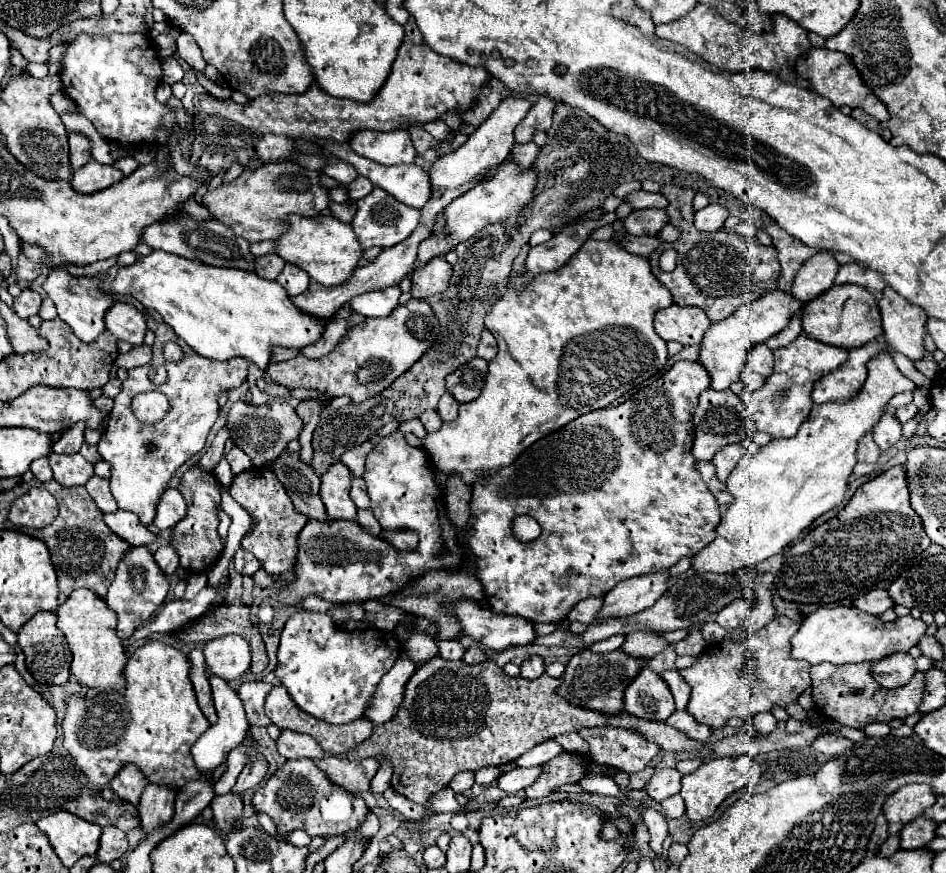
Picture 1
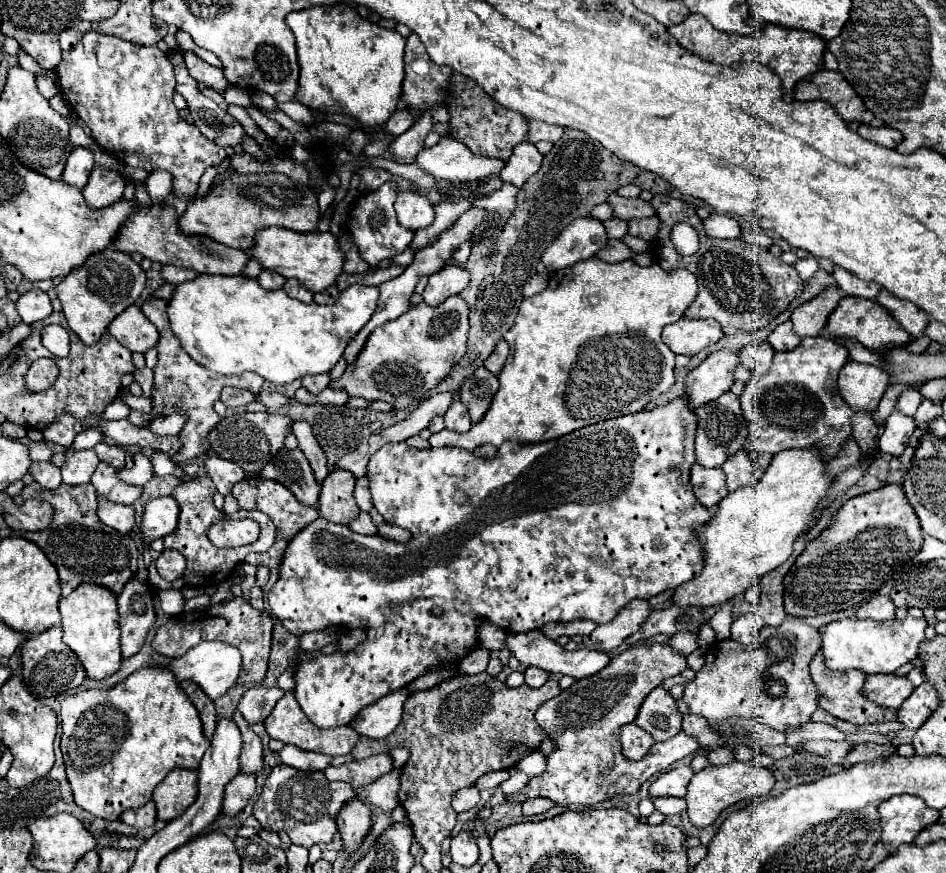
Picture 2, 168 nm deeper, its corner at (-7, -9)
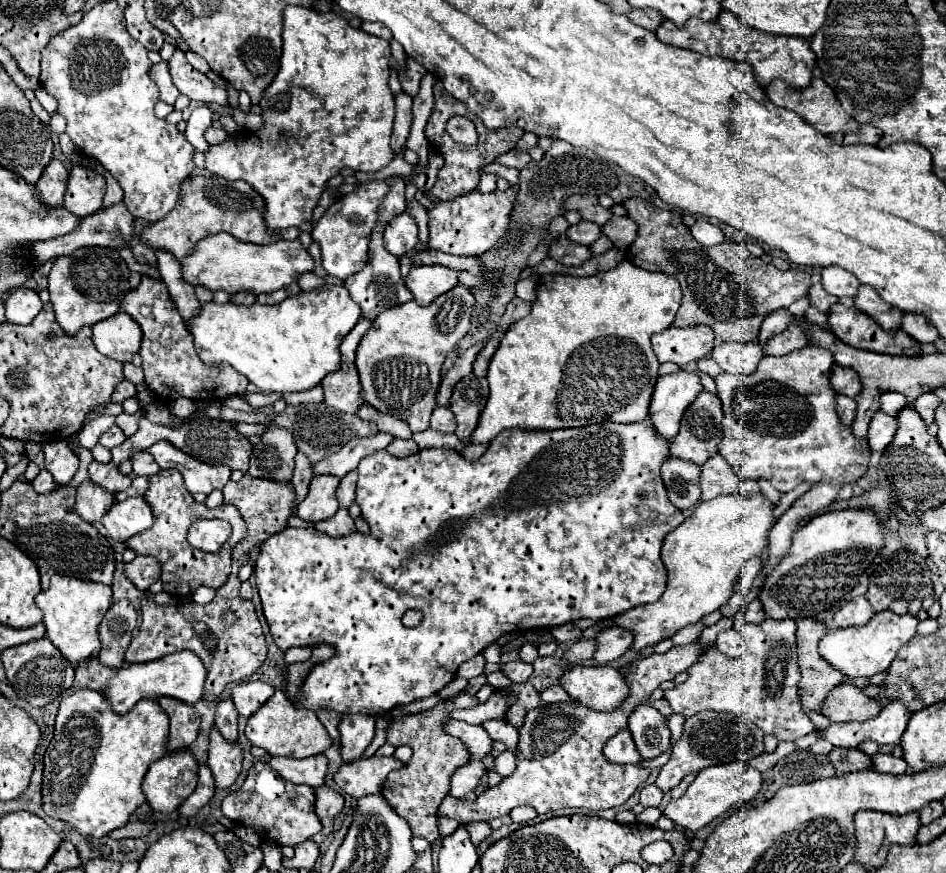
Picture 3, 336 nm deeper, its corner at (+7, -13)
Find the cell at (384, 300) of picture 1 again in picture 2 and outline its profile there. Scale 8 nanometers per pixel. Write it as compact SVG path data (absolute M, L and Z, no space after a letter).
M198 276L192 282L178 286L168 302L168 316L174 334L180 338L184 350L202 366L218 374L254 372L272 384L290 384L308 374L330 372L342 358L346 344L364 328L376 310L378 288L352 284L342 290L334 304L320 306L316 302L304 304L290 298L284 290L264 290L256 278L244 276Z

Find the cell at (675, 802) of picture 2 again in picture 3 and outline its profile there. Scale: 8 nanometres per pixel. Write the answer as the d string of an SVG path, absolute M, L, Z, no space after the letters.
M650 784L650 786L640 790L640 802L634 806L632 811L637 816L640 812L644 812L646 808L650 808L650 806L658 808L660 802L662 802L662 792L654 784Z

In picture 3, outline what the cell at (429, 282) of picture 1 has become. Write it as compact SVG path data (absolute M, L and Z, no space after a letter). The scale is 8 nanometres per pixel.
M446 266L410 268L410 274L406 278L406 286L420 306L428 306L434 298L442 296L458 284L458 272Z

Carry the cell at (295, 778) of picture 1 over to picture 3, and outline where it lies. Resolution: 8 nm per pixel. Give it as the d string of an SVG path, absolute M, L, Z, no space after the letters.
M256 762L250 768L242 788L224 798L222 812L234 824L248 826L262 840L278 846L298 846L322 830L320 818L314 814L314 788L282 780L266 762Z

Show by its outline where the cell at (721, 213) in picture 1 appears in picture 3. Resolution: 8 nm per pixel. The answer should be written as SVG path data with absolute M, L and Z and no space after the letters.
M696 220L690 226L690 232L692 232L694 240L698 240L702 246L714 246L714 244L720 244L724 240L722 230L708 220Z

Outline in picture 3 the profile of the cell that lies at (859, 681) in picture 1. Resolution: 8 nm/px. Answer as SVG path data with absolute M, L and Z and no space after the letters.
M804 618L798 622L798 666L800 666L800 702L808 712L822 712L822 702L826 702L830 690L842 684L844 674L834 670L818 654L818 642L826 634L826 626L814 618Z

